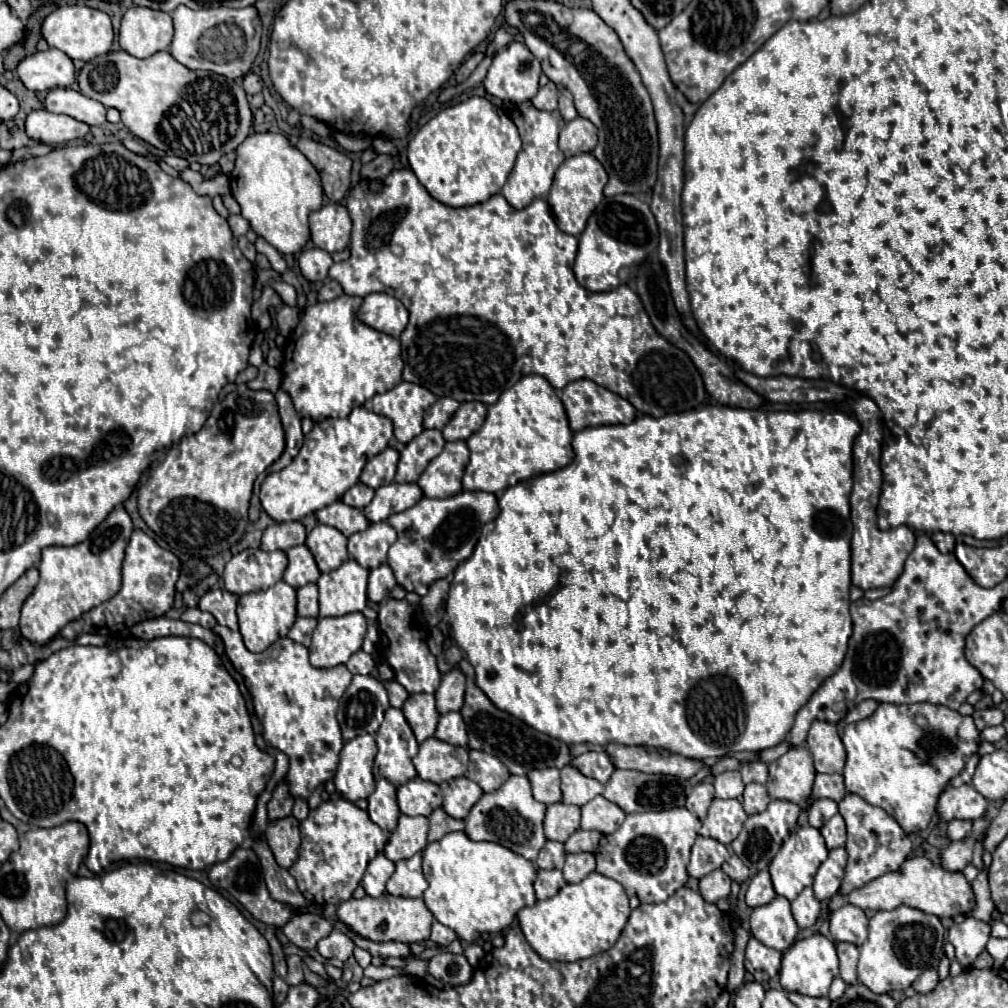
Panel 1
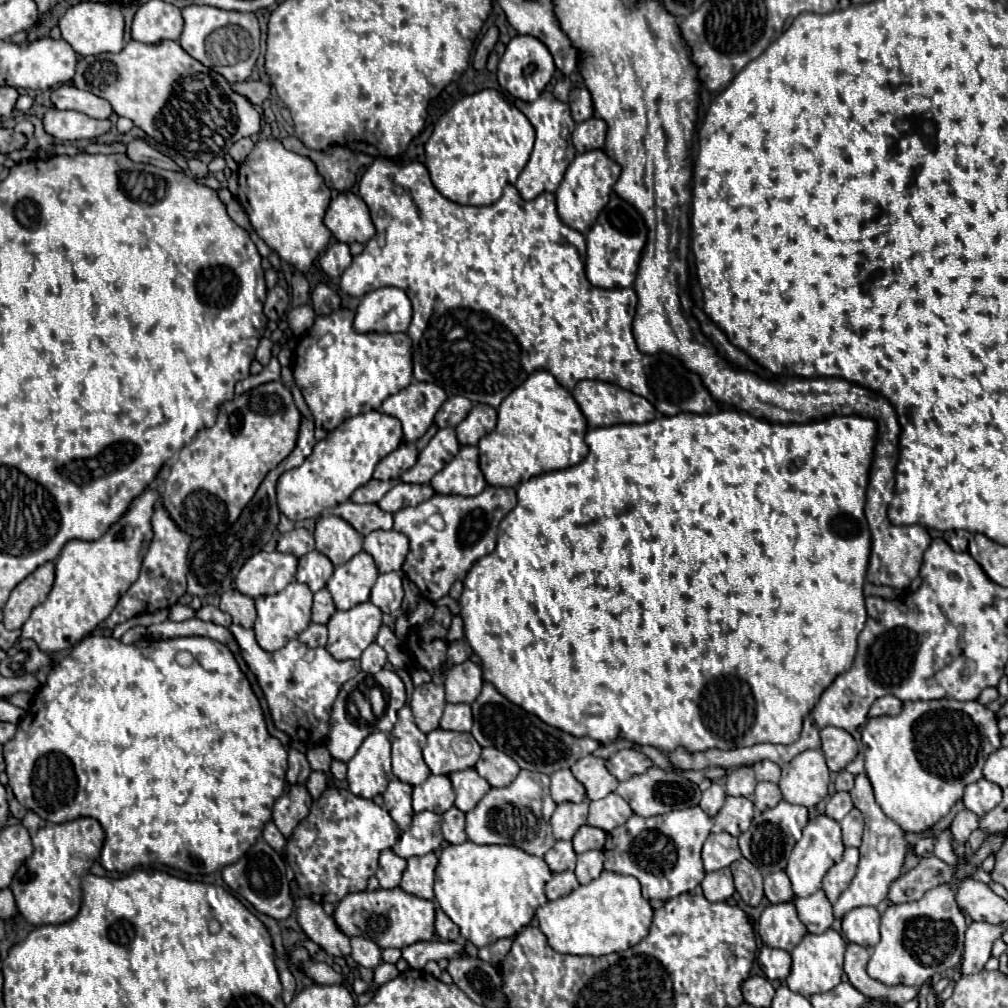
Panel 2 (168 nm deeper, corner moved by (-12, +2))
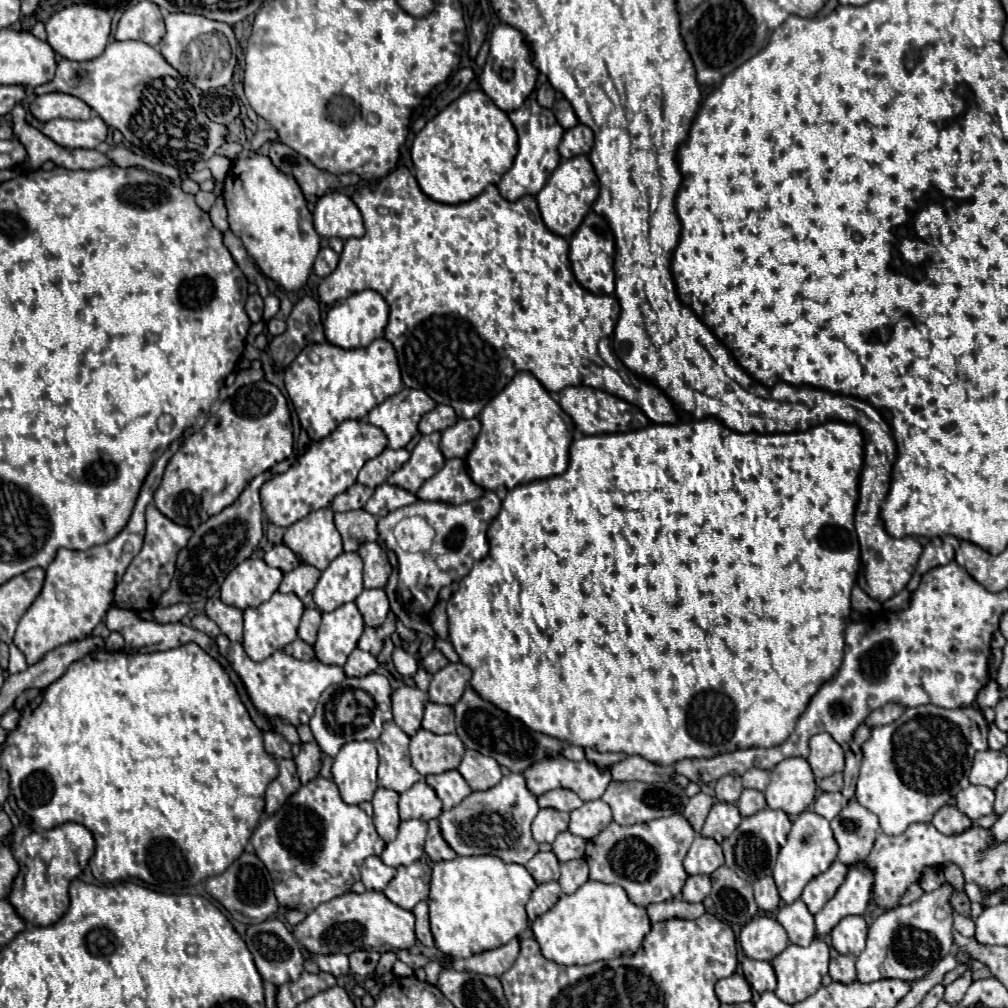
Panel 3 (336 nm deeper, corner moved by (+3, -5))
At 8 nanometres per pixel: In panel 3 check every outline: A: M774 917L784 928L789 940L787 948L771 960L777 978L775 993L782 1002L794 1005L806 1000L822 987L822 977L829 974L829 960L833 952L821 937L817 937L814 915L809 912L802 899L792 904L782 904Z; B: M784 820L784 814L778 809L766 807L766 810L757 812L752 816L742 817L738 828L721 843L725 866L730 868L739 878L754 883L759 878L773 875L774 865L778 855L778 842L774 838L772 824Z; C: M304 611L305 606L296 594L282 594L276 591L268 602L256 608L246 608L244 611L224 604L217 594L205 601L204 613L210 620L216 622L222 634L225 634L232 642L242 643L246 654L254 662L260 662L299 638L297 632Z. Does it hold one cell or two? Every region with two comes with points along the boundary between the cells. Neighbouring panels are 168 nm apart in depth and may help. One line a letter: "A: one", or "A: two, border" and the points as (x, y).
A: two, border (816, 936), (805, 946), (789, 943)
B: one
C: two, border (243, 611), (242, 627), (241, 642)

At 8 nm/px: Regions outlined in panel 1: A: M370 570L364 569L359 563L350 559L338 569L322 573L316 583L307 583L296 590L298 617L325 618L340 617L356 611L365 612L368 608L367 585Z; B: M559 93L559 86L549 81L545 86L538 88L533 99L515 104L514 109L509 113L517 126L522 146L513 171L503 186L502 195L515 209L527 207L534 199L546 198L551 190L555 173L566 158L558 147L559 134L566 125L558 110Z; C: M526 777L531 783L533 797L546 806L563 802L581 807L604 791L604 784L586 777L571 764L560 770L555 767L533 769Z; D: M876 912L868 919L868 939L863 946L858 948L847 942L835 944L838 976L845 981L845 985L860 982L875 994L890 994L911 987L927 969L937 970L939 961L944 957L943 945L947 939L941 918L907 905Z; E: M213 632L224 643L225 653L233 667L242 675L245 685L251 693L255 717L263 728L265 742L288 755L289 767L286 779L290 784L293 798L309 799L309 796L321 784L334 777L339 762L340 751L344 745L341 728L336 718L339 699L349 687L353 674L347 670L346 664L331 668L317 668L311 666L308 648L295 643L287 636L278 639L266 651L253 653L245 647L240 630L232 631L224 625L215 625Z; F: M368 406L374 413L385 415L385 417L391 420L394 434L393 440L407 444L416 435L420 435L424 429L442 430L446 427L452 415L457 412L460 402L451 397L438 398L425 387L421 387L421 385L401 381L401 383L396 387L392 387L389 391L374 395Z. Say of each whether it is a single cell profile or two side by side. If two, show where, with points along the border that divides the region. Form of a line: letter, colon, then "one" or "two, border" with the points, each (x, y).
A: two, border (316, 583), (317, 600), (319, 617)
B: two, border (530, 100), (537, 109), (557, 110)
C: two, border (560, 770), (559, 786), (562, 801)
D: two, border (859, 948), (859, 955), (855, 965), (855, 974), (858, 981)
E: one
F: two, border (437, 397), (423, 413), (422, 425), (424, 428)

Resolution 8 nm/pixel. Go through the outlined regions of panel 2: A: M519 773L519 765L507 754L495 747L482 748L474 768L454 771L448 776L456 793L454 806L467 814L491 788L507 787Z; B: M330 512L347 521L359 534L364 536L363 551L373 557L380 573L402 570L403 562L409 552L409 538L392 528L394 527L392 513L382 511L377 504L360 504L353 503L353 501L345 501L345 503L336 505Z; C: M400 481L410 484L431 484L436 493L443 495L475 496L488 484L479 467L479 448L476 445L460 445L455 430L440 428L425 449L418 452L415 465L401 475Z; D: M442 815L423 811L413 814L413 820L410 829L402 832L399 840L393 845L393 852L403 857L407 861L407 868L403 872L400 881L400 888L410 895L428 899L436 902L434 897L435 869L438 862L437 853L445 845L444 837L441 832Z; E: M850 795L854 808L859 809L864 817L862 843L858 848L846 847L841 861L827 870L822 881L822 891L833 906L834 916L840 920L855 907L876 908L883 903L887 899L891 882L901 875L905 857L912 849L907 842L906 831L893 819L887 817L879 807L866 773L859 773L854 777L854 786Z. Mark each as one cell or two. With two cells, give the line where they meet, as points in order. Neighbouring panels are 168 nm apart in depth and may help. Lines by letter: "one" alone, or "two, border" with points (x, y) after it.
A: two, border (474, 767), (483, 777), (492, 787)
B: two, border (391, 529), (376, 529), (363, 535)
C: two, border (462, 446), (429, 481), (430, 483)
D: two, border (436, 853), (431, 851), (422, 855), (409, 856), (406, 859)
E: two, border (858, 848), (859, 857), (854, 875), (832, 904)

